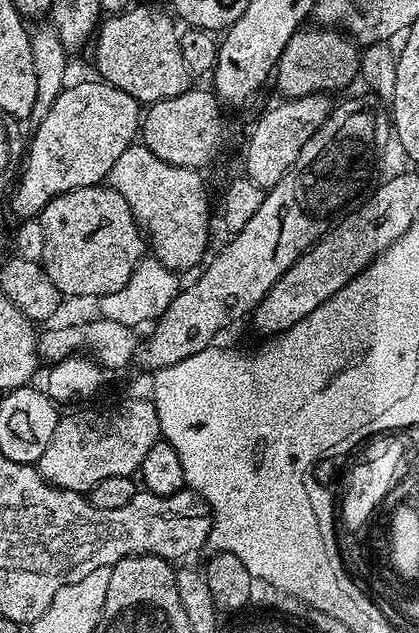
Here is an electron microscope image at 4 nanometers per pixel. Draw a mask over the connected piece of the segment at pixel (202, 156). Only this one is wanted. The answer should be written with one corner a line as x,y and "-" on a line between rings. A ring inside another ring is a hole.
192,88
181,96
150,103
141,118
142,145
167,164
192,168
209,165
223,146
224,107
220,99
207,90

